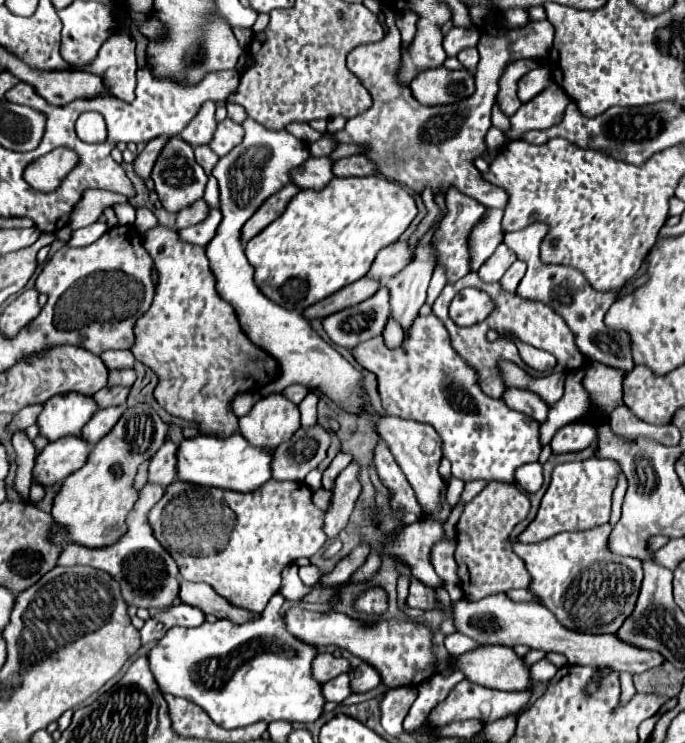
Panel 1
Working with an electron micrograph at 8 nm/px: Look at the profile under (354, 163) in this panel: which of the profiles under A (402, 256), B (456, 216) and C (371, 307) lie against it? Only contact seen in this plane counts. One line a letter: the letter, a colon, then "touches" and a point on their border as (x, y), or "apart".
A: apart
B: apart
C: apart

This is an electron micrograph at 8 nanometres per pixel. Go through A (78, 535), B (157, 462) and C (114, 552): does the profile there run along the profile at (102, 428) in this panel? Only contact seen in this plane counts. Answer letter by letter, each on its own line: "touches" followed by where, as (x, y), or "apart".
A: touches (111, 429)
B: apart
C: apart

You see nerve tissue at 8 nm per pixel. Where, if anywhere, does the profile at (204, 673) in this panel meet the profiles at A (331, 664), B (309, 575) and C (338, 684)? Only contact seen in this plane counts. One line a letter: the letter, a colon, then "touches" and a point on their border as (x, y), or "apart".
A: touches (312, 672)
B: apart
C: touches (323, 692)

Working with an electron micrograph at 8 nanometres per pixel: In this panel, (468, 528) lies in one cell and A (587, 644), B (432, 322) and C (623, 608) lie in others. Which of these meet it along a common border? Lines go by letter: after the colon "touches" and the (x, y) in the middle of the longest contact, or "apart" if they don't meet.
A: touches (484, 597)
B: touches (501, 482)
C: touches (526, 568)

